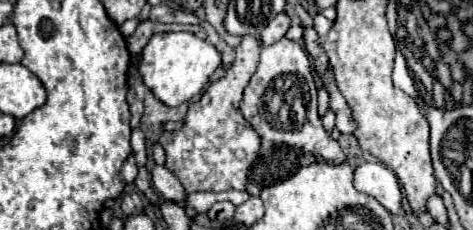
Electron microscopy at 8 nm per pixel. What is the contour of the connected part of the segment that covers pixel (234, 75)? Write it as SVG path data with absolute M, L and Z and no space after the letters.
M243 36L241 44L235 48L235 62L227 70L227 74L213 82L203 96L193 102L185 116L185 126L179 132L163 132L159 144L165 148L167 162L165 166L181 180L187 194L197 190L245 190L247 172L251 164L257 160L259 150L259 134L251 128L251 124L241 116L239 100L241 94L257 70L261 54L259 36Z

